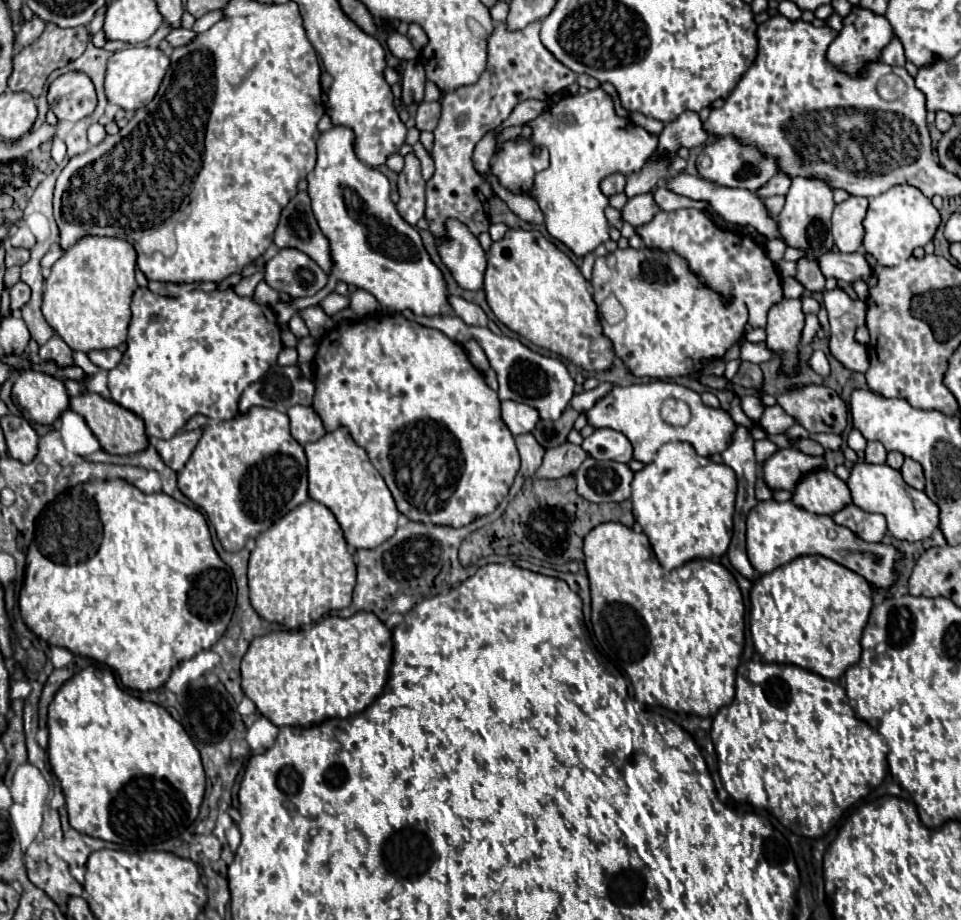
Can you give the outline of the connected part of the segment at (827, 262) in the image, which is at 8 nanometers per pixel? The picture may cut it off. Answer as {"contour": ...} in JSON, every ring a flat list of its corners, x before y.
{"contour":[[830,251,826,255,822,255,818,259,818,263,822,265,822,273,826,273,826,277,836,277,842,281,870,281,874,269,870,267,870,263,866,261,864,253,856,251,856,253,836,253]]}

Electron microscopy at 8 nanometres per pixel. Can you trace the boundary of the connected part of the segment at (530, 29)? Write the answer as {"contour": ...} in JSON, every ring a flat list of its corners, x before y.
{"contour":[[534,21,518,33,510,33,500,23,488,41,486,71,474,85,458,87,442,97,442,117,434,129,432,157,436,163,434,175,426,183,426,221,436,241,446,239,446,219,458,219,474,237,488,231,488,201,480,187,484,177,476,171,472,151,476,143,492,129,508,119,516,103,524,99,550,99,556,91,570,87,576,75,570,73,540,41,540,23]]}

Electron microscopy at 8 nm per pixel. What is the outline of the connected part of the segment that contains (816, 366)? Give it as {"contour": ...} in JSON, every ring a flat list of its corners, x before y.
{"contour":[[814,351,814,355,810,357,810,365,812,365,812,369,814,369,816,373,820,373,820,375,824,375,824,377,830,373,830,365,828,365,826,355,824,355,822,351]]}

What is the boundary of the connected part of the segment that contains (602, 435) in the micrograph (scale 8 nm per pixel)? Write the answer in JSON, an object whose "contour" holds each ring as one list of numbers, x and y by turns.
{"contour":[[596,429,582,441,582,449,594,459,612,459,620,463,628,463,632,459,630,441,614,429]]}

